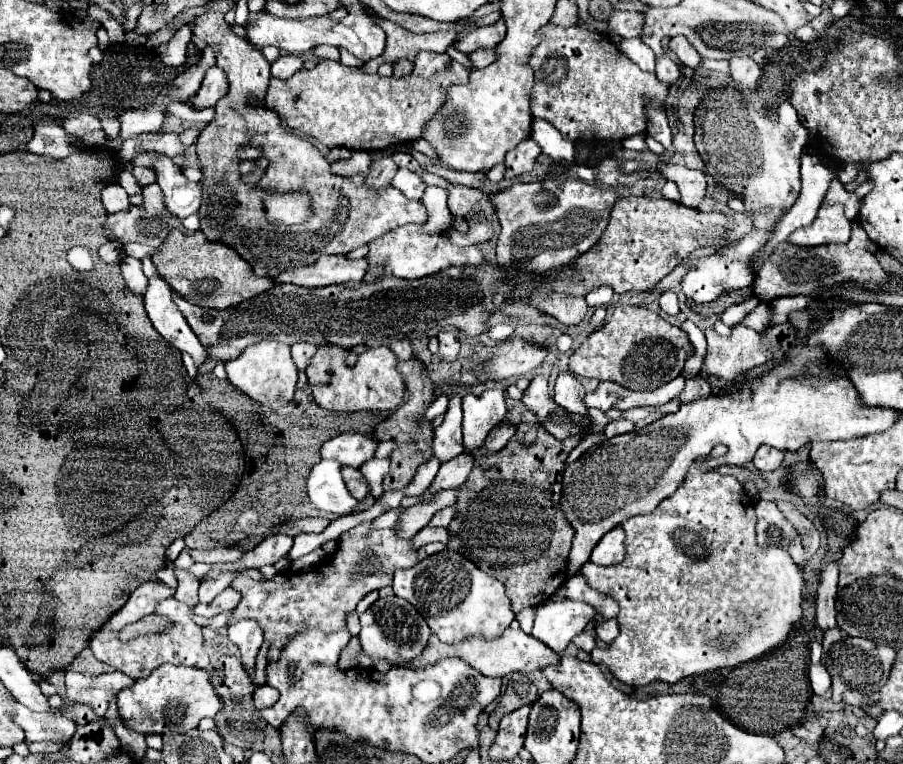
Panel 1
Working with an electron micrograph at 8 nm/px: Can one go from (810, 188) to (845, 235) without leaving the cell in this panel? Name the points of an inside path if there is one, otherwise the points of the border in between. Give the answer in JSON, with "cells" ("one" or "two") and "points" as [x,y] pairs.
{"cells":"two","points":[[787,240],[793,231],[809,226],[815,221],[824,200]]}

